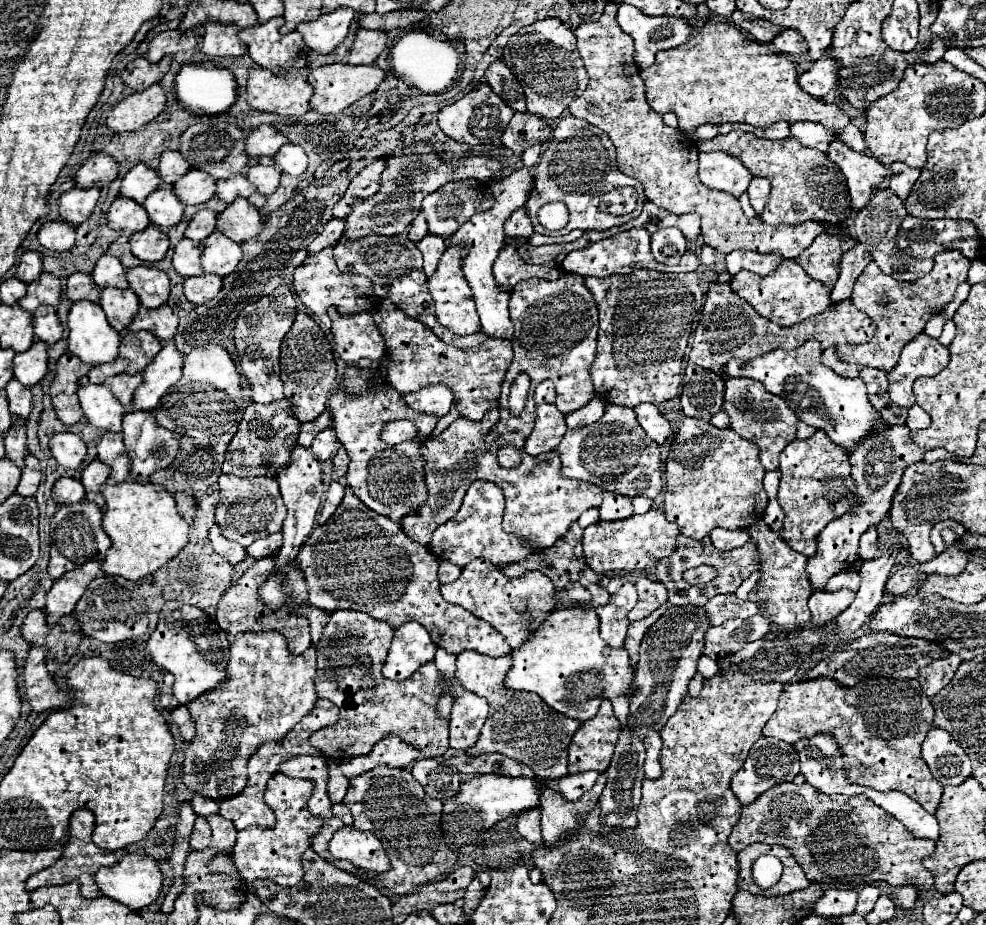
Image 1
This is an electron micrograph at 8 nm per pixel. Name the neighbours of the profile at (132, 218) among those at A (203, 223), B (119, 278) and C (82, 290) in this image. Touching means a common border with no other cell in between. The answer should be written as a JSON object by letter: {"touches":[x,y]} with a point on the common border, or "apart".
{"A":"apart","B":"apart","C":"apart"}

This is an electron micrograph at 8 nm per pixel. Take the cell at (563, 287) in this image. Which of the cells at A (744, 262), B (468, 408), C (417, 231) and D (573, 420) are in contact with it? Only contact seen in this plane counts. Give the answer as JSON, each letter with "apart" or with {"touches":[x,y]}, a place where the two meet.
{"A":"apart","B":{"touches":[511,361]},"C":"apart","D":{"touches":[583,407]}}

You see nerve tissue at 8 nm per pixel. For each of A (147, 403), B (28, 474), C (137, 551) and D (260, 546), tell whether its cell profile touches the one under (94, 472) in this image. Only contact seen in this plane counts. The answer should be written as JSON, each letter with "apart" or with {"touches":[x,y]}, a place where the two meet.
{"A":"apart","B":"apart","C":{"touches":[102,494]},"D":"apart"}

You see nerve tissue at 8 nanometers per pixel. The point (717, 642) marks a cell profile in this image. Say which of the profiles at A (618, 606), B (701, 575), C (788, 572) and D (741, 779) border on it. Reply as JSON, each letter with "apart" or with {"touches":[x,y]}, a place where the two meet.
{"A":"apart","B":"apart","C":{"touches":[768,617]},"D":"apart"}

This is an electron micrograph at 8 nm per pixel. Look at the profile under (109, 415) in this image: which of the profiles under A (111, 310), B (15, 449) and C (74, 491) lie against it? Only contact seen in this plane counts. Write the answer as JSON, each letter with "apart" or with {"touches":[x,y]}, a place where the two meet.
{"A":"apart","B":"apart","C":"apart"}

